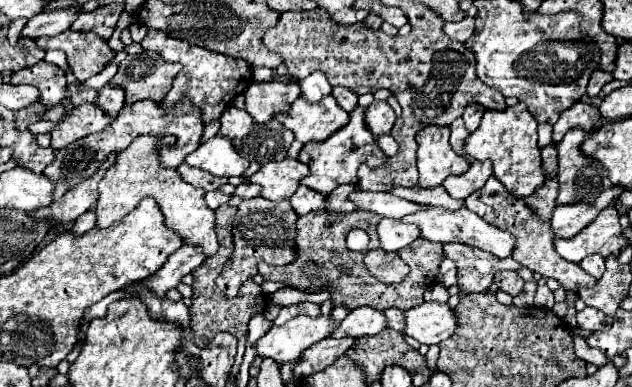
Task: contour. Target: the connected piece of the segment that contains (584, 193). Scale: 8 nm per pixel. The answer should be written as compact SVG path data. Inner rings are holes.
M570 129L564 139L556 145L558 149L558 181L566 181L558 193L558 199L556 203L558 205L572 205L572 203L592 203L596 201L596 197L604 191L604 189L610 189L612 183L608 179L608 171L600 165L600 163L594 163L592 159L584 157L580 153L580 145L584 141L584 137L588 137L588 131L582 131L582 129Z

